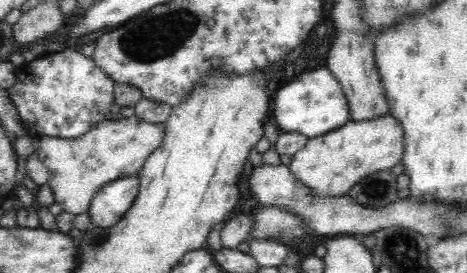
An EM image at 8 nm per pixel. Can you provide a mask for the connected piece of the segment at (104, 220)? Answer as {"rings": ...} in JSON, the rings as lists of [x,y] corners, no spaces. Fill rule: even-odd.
{"rings":[[[139,175],[119,178],[105,184],[95,194],[88,211],[91,228],[109,229],[123,219],[137,198],[139,179]]]}

